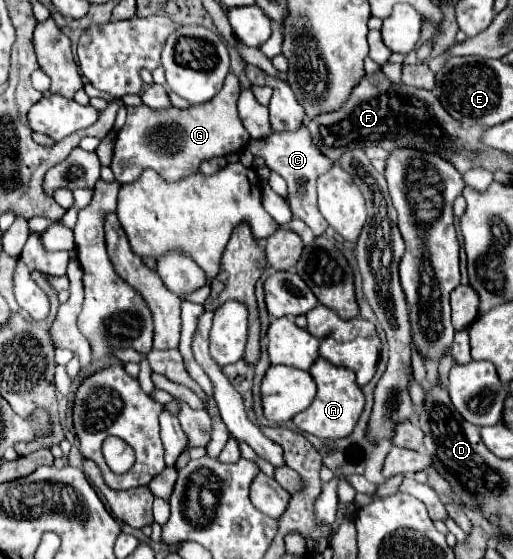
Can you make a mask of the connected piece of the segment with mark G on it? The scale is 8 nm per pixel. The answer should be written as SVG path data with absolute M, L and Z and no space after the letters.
M230 72L224 80L222 90L210 102L204 102L200 106L192 106L188 110L168 108L168 112L152 110L144 104L138 108L128 108L126 124L116 136L114 158L110 166L116 182L130 184L138 180L144 170L154 170L164 180L176 182L198 172L202 160L224 156L228 152L240 152L248 144L250 134L242 126L236 112L238 92L238 78Z

